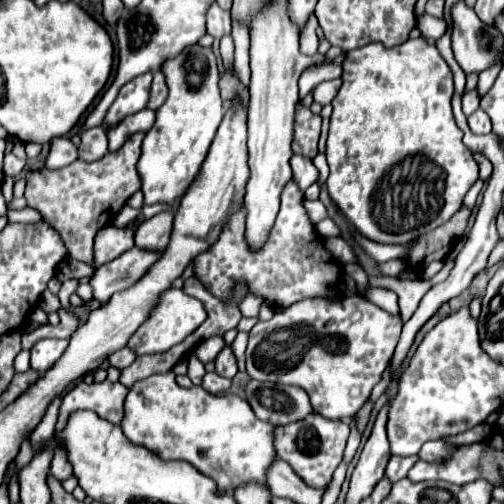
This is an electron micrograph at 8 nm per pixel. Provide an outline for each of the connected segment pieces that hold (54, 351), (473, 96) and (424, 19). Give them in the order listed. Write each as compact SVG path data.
M58 338L38 340L30 350L30 366L38 372L46 372L62 356L66 346L68 340L58 340Z
M476 90L466 92L466 94L462 96L462 112L464 112L466 116L470 116L472 112L476 112L476 110L478 110L478 104L480 104L480 98L478 98Z
M422 14L422 16L420 16L418 28L420 28L420 32L422 32L428 40L438 40L438 38L446 32L444 20L438 20L438 18L430 16L430 14Z

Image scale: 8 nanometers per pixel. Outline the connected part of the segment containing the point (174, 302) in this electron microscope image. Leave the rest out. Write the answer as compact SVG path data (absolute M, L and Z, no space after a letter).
M170 288L164 292L158 300L158 306L152 310L150 318L134 332L130 338L128 346L138 354L156 354L156 352L166 352L168 348L180 344L186 336L190 336L202 322L206 320L206 310L200 300L188 296L182 288Z

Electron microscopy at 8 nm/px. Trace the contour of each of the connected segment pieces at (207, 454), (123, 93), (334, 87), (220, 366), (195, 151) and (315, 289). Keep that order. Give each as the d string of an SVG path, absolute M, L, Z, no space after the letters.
M174 372L156 374L130 388L120 424L124 434L164 460L190 462L226 492L246 480L266 482L266 468L276 456L272 446L274 426L258 420L250 404L236 394L214 396L202 386L186 390L174 378Z
M150 72L142 74L142 76L136 76L134 80L126 82L120 88L118 98L114 100L114 104L110 106L110 110L104 118L104 128L120 122L128 114L134 114L134 112L146 108L148 100L150 100L150 84L152 84L152 74Z
M340 78L330 80L326 84L318 84L314 90L314 102L318 102L320 106L330 104L334 100L334 96L338 94L338 88L340 88Z
M226 346L218 356L216 356L216 372L220 376L226 376L226 378L234 378L236 372L238 372L238 364L236 364L236 356L232 352L230 346Z
M198 44L186 48L174 60L162 66L168 84L168 100L156 110L156 122L146 132L142 154L138 160L138 174L142 180L144 204L168 204L174 206L186 188L196 180L202 164L208 156L210 144L222 122L222 98L218 90L218 68L212 48L202 48Z
M290 180L282 192L282 206L276 216L276 224L270 232L270 238L258 252L250 252L244 240L246 210L242 208L240 212L232 214L218 242L194 260L196 276L210 288L214 296L218 296L224 302L230 300L232 286L238 280L244 280L250 286L252 294L262 296L264 300L270 300L280 306L290 306L302 298L326 296L328 288L340 282L342 266L322 246L320 236L316 234L312 222L306 216L302 200L304 194Z

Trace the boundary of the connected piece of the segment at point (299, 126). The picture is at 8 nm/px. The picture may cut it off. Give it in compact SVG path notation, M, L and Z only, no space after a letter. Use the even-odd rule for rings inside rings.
M296 106L296 124L294 124L294 154L314 158L318 154L318 138L320 138L322 118L312 114L308 108Z

